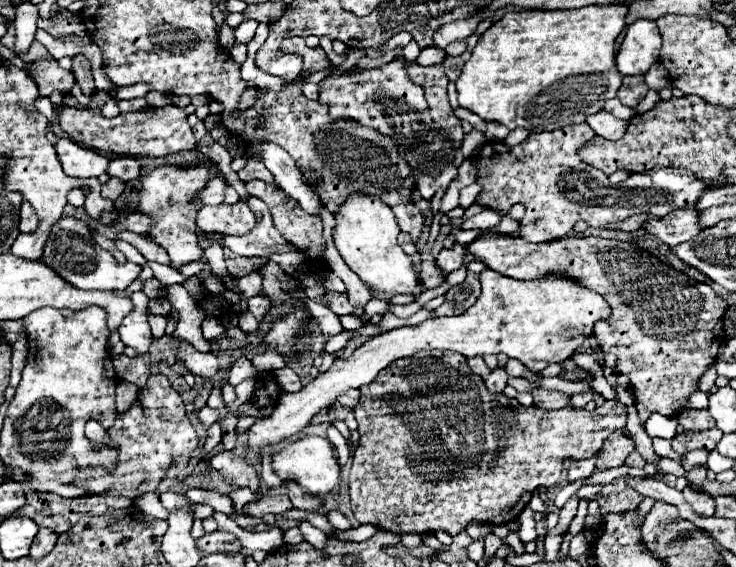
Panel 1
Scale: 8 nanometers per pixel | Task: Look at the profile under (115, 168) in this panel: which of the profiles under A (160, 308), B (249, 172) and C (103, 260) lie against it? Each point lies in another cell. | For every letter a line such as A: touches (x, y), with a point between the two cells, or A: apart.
A: apart
B: apart
C: apart

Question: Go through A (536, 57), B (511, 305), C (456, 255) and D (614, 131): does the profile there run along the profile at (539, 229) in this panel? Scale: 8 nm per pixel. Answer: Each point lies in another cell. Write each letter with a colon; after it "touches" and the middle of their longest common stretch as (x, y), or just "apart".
A: touches (558, 128)
B: apart
C: apart
D: touches (591, 128)

